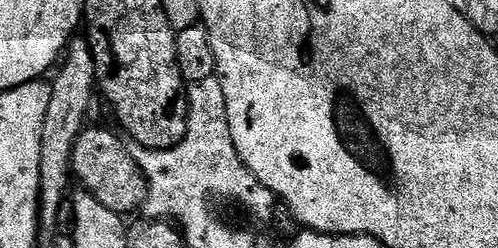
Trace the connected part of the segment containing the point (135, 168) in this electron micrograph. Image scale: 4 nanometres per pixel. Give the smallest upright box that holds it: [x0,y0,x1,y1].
[72,127,148,214]

